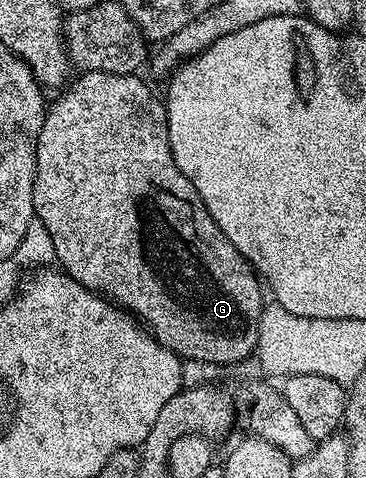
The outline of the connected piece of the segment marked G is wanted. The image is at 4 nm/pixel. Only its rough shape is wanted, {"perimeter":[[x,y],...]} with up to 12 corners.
{"perimeter":[[138,73],[46,107],[55,262],[180,359],[259,348],[261,279]]}

